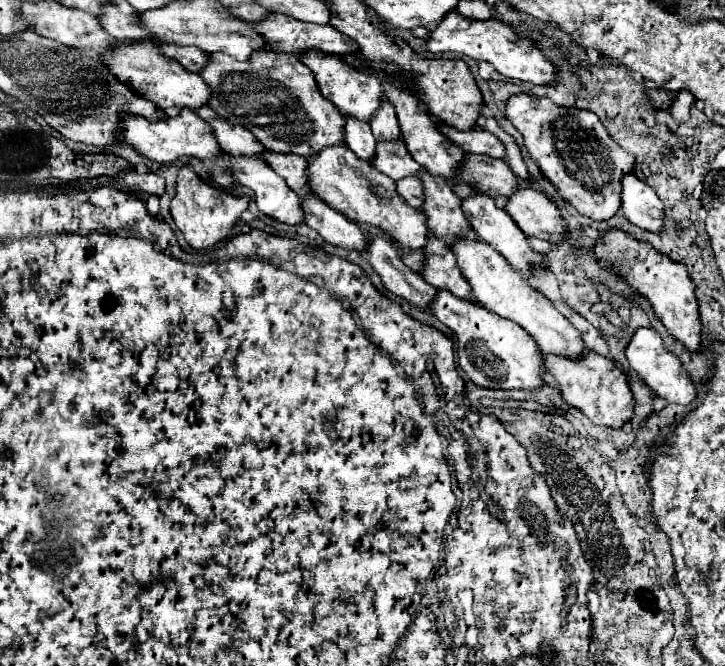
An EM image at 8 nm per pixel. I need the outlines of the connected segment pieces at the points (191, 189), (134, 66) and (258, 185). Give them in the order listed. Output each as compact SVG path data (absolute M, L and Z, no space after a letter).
M182 166L178 172L178 180L176 180L176 196L170 202L170 214L174 224L178 226L178 230L184 234L186 242L200 250L200 248L210 248L218 242L222 242L230 232L234 222L238 220L238 216L248 208L248 196L238 196L238 198L230 198L232 204L226 204L218 190L212 188L210 184L206 184L204 180L200 180L192 166Z
M124 42L124 50L120 50L116 58L106 58L104 62L106 66L112 66L112 72L120 82L128 82L140 96L156 102L166 116L178 116L182 108L198 110L206 106L212 96L210 86L200 74L192 74L180 62L164 56L156 42L148 42L148 46L132 46L130 42Z
M228 156L228 160L234 166L234 176L254 192L256 206L262 214L290 226L304 224L304 208L298 194L268 164L254 158Z

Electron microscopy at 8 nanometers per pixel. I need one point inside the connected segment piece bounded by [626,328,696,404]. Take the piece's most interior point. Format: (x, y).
(661, 370)

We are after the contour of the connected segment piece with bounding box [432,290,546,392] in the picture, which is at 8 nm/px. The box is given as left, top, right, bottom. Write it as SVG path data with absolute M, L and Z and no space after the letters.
M440 290L440 298L432 302L432 312L456 334L458 364L476 386L494 390L528 390L528 392L546 386L544 354L536 346L536 342L532 342L532 336L514 322L504 322L504 318L488 314L478 304L460 302L460 298L448 294L448 290Z

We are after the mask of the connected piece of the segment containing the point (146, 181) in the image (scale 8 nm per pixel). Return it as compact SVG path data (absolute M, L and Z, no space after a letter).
M148 172L148 174L142 176L142 184L140 184L140 188L142 188L144 192L148 192L148 194L162 196L162 194L164 194L164 178L162 178L160 174L152 174L152 172Z

